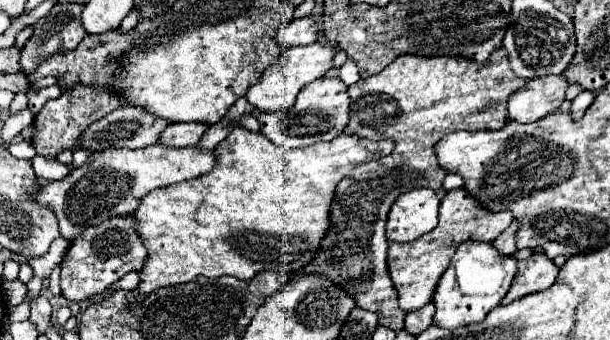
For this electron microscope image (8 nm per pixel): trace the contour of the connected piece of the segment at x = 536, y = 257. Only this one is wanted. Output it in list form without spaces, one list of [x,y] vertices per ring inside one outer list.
[[[541,252],[533,254],[527,260],[519,260],[519,270],[515,274],[515,280],[501,300],[503,306],[511,304],[513,300],[519,300],[527,294],[547,290],[551,284],[555,284],[555,278],[559,274],[559,268]]]

